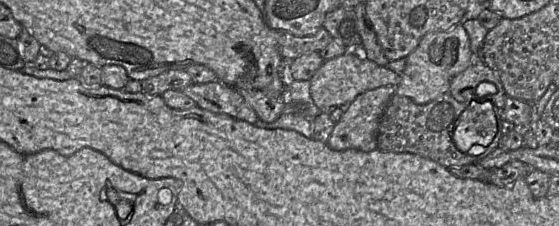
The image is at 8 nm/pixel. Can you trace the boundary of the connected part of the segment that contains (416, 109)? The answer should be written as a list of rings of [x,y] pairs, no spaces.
[[[395,93],[380,118],[377,148],[418,154],[446,168],[478,163],[478,158],[473,159],[459,150],[452,138],[458,119],[468,105],[458,102],[450,93],[442,94],[425,104],[417,104],[409,97]]]

